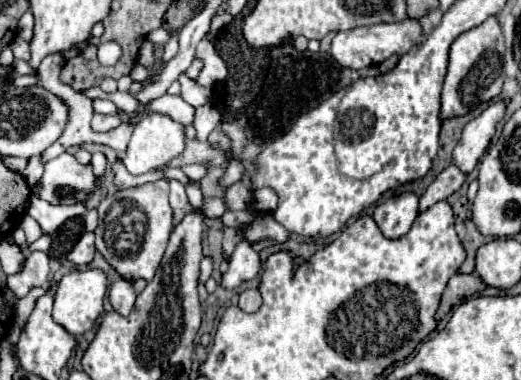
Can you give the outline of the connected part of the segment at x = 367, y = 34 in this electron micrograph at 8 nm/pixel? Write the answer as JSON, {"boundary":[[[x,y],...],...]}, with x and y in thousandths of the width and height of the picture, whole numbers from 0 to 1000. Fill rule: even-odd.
{"boundary":[[[775,47],[775,58],[749,58],[749,63],[729,58],[722,68],[691,68],[691,74],[649,84],[645,100],[637,105],[633,142],[653,174],[691,184],[702,174],[733,168],[754,142],[774,145],[787,137],[802,116],[806,100],[810,100],[810,68],[798,47]]]}

